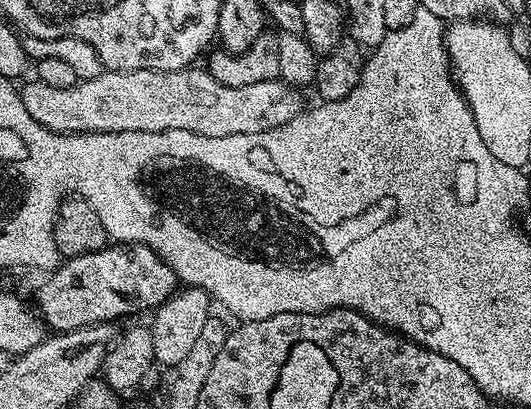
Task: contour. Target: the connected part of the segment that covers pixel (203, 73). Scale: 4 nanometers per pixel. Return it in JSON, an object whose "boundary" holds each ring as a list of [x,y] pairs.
{"boundary":[[[189,66],[177,72],[163,72],[162,70],[113,72],[104,70],[101,73],[101,76],[92,76],[89,80],[81,79],[68,89],[58,89],[44,84],[40,79],[33,79],[33,84],[28,84],[25,88],[21,87],[19,89],[22,106],[26,106],[26,110],[30,113],[30,118],[34,118],[34,122],[46,126],[52,132],[165,132],[166,130],[186,130],[194,134],[202,134],[206,138],[226,138],[230,134],[258,134],[290,122],[293,118],[299,116],[302,111],[300,96],[296,93],[299,91],[293,85],[286,84],[279,78],[267,80],[266,82],[254,82],[254,86],[224,86],[222,82],[218,82],[218,78],[211,76],[207,67],[204,66]]]}

